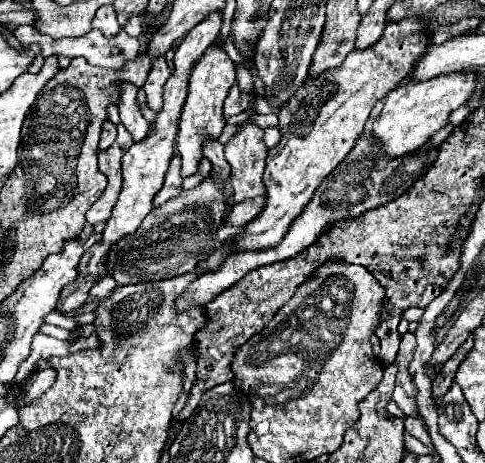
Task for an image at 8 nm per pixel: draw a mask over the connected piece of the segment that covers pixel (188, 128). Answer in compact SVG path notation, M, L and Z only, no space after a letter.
M214 41L204 55L194 63L194 67L190 69L190 77L188 77L188 97L182 109L182 117L180 117L180 131L178 131L178 139L176 139L176 151L182 157L182 175L192 175L198 169L198 161L202 159L202 141L206 137L216 139L222 129L224 129L224 117L222 117L222 103L230 91L234 83L234 63L232 59L226 55L224 47Z

